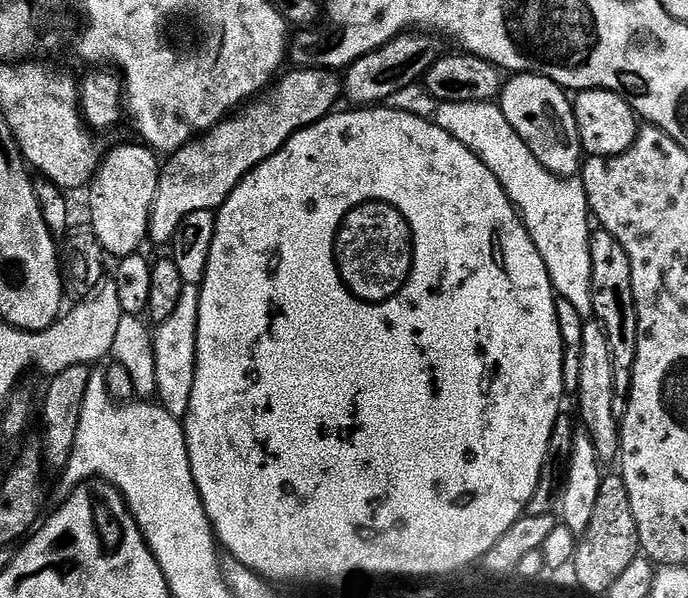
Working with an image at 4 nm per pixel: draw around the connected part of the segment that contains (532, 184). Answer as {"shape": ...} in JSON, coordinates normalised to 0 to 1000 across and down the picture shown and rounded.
{"shape":[[[648,171],[647,174],[635,172],[632,179],[631,206],[642,217],[648,217],[648,224],[654,224],[666,237],[672,237],[672,244],[677,244],[677,251],[688,254],[706,278],[706,284],[712,284],[712,291],[718,291],[718,298],[724,298],[730,318],[750,348],[750,356],[756,361],[762,383],[770,391],[776,411],[782,411],[782,425],[788,425],[788,438],[794,438],[802,487],[813,500],[828,505],[828,512],[834,512],[834,518],[840,518],[843,528],[859,530],[860,480],[858,478],[858,405],[855,403],[858,356],[849,306],[840,298],[808,294],[799,284],[794,284],[788,278],[788,271],[782,271],[782,264],[776,264],[776,258],[770,258],[765,237],[759,237],[759,231],[753,231],[747,211],[741,211],[741,204],[735,204],[735,191],[730,191],[725,172]]]}

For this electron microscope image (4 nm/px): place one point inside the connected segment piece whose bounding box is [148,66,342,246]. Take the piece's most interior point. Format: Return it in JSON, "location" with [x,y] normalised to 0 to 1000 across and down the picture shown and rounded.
{"location":[291,294]}

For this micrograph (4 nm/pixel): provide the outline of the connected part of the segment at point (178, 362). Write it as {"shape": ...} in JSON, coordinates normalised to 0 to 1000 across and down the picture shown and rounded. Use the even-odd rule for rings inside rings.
{"shape":[[[269,475],[265,498],[259,498],[259,512],[241,538],[225,550],[219,564],[224,605],[219,620],[227,620],[227,656],[230,674],[250,696],[266,699],[273,689],[276,659],[282,649],[285,624],[285,545],[288,542],[288,505],[291,485],[283,475]]]}

